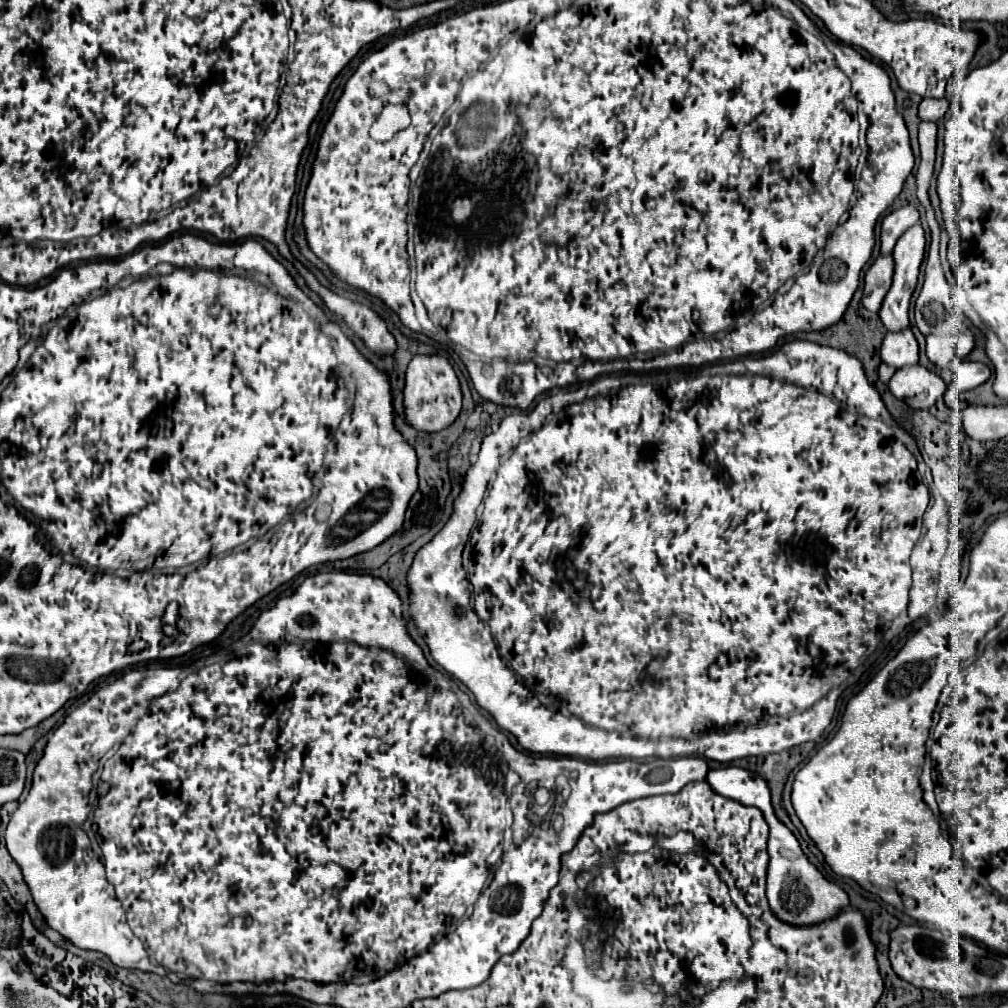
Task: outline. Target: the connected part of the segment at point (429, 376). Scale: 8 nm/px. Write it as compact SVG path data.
M416 356L406 370L404 386L404 416L406 422L420 432L440 432L448 428L460 414L462 392L460 382L444 356Z

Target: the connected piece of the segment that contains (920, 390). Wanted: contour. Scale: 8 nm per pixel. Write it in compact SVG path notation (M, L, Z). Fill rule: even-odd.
M918 364L900 368L888 382L890 392L910 408L930 408L946 392L942 378Z

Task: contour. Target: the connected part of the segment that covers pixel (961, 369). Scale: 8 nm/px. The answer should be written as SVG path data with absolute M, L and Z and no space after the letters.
M954 358L950 364L952 372L954 372L954 382L952 382L952 390L956 394L962 394L966 390L972 390L980 384L984 384L990 378L990 368L982 362L972 362L972 360L960 360Z

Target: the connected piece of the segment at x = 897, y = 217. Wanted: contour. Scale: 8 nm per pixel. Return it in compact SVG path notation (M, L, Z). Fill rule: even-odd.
M902 206L894 212L890 212L882 222L882 254L890 254L896 246L896 240L918 222L918 210L914 206Z

